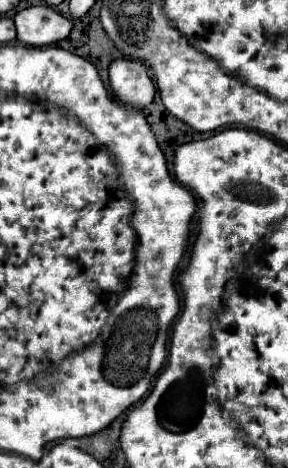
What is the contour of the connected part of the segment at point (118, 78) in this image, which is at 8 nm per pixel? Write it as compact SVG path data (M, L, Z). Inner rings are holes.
M114 59L108 67L110 87L118 101L132 107L148 107L154 99L154 83L148 67L136 59Z

